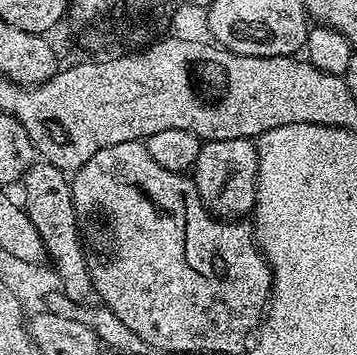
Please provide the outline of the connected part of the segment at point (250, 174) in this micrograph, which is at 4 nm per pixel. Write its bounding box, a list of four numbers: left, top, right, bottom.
[193,138,259,216]

